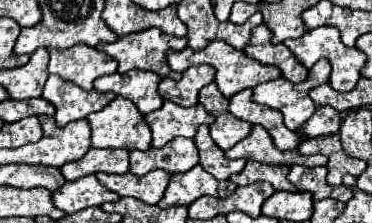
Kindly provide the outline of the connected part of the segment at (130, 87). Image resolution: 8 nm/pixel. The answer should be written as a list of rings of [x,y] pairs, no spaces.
[[[130,71],[130,73],[112,73],[94,81],[96,91],[112,91],[120,97],[130,99],[142,115],[148,115],[162,107],[164,99],[158,93],[158,83],[162,77],[150,71]]]

